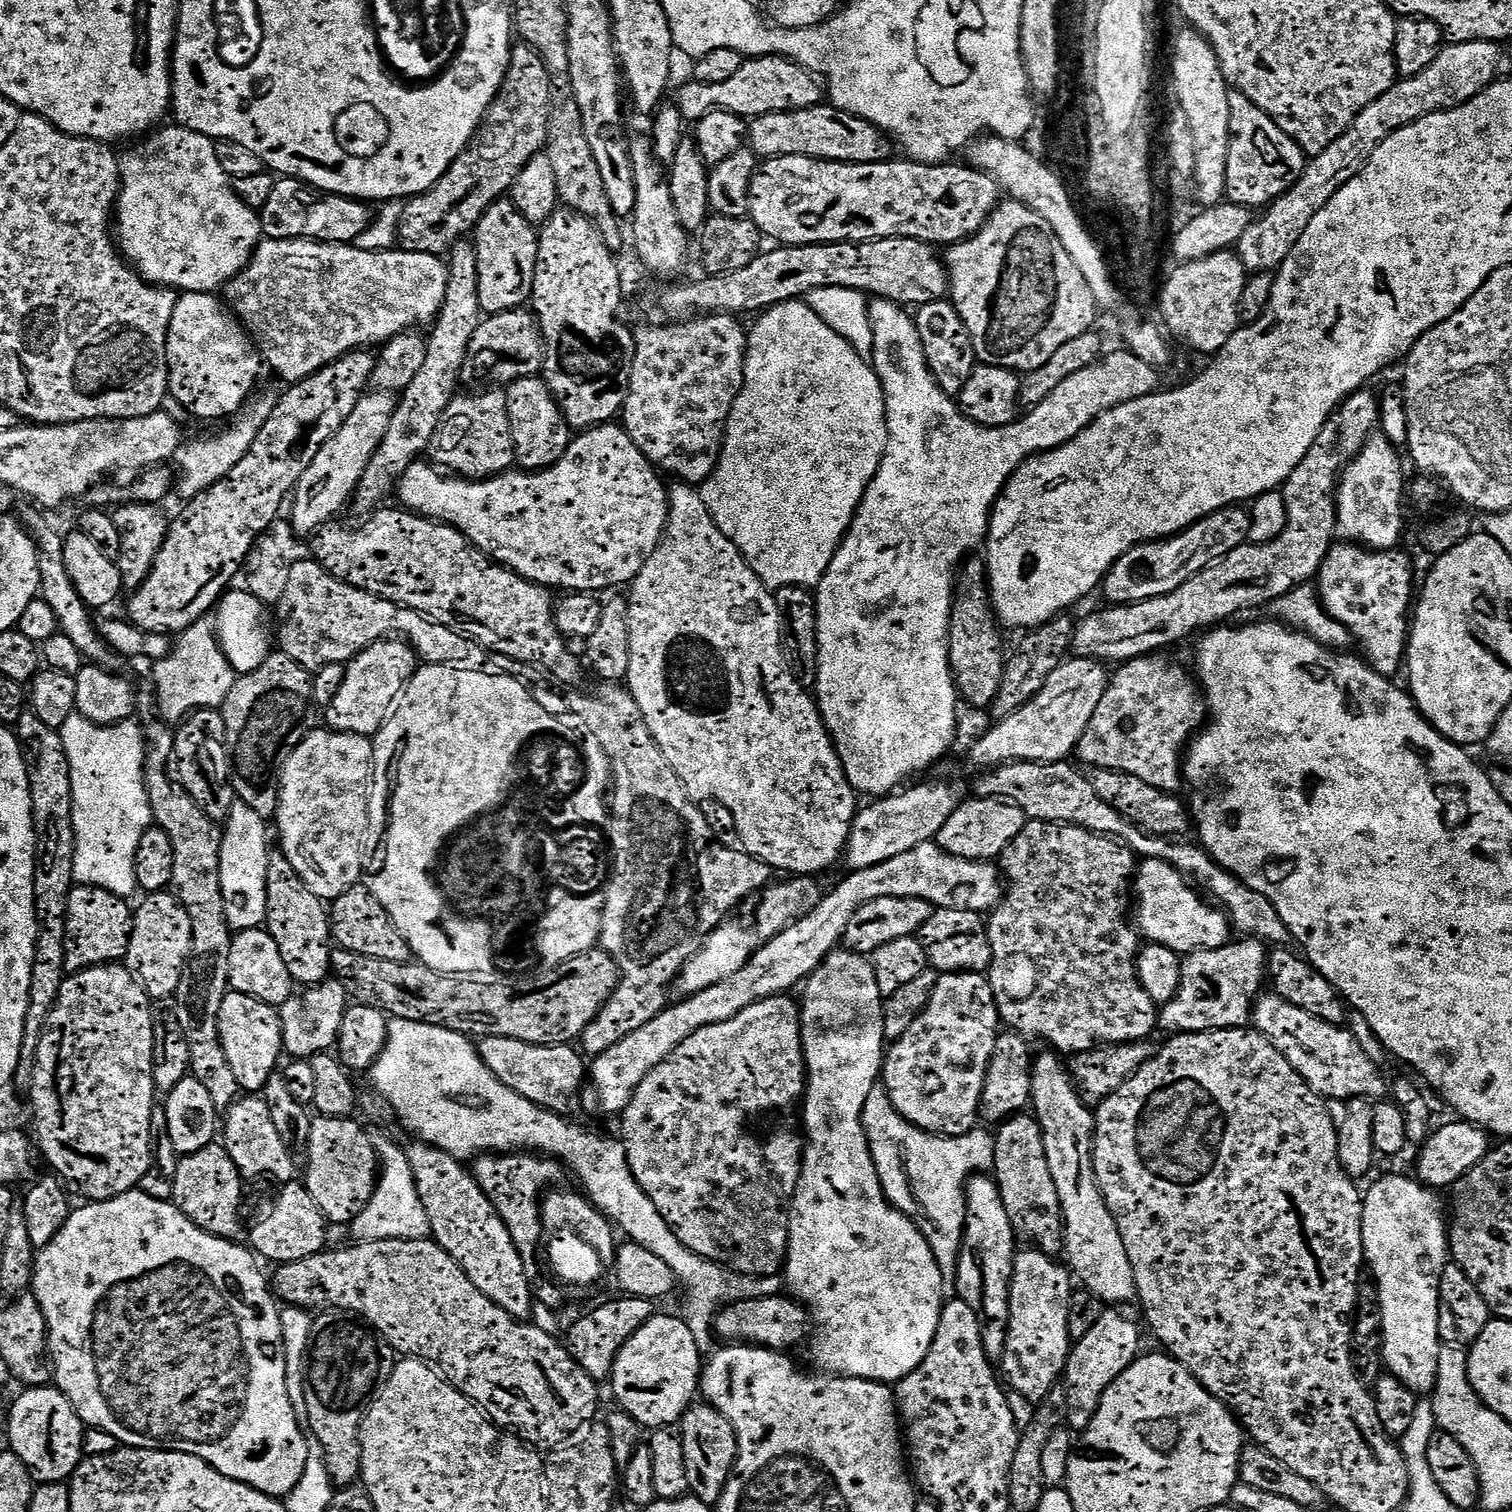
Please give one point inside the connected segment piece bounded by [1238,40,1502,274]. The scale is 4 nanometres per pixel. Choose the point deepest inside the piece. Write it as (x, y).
(1461, 71)

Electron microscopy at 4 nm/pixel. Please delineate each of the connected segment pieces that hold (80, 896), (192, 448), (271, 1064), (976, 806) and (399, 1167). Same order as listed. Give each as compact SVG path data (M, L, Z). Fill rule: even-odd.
M76 884L66 906L64 919L64 970L65 973L80 972L84 968L93 968L99 964L114 964L123 961L128 955L128 943L132 933L133 909L128 909L129 901L118 894L110 894L110 890L102 890L98 886Z
M275 395L256 398L257 396L231 421L233 424L229 428L224 428L213 436L200 436L189 444L188 441L181 443L180 451L174 457L175 467L181 468L174 484L174 492L181 496L181 501L192 500L222 478L226 478L226 474L230 474L230 470L234 470L234 466L238 466L238 462L242 462L242 458L246 458L246 454L252 451L254 438L258 438L277 402Z
M229 991L216 1017L222 1050L226 1050L226 1062L230 1062L234 1078L238 1078L238 1086L248 1094L263 1093L266 1082L277 1071L284 1052L279 1011L258 998Z
M968 798L956 807L954 814L950 814L950 818L946 818L946 824L936 835L935 843L939 844L942 850L958 858L992 862L1000 857L1006 850L1006 846L1010 846L1010 842L1014 842L1014 838L1018 838L1025 823L1026 817L1023 810L1009 804L1007 800Z
M378 1134L372 1136L372 1144L376 1147L378 1157L378 1175L376 1189L366 1202L362 1214L352 1220L350 1231L352 1240L426 1240L430 1236L430 1218L426 1218L426 1210L422 1200L418 1198L418 1188L414 1182L412 1167L408 1161L407 1151L399 1148L392 1140Z

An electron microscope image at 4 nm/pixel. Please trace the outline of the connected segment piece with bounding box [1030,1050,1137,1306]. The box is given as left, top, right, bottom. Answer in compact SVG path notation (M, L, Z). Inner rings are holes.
M1044 1050L1041 1056L1035 1057L1032 1065L1032 1098L1031 1107L1034 1109L1036 1121L1044 1131L1046 1146L1046 1162L1050 1166L1050 1174L1054 1174L1054 1186L1058 1186L1058 1198L1062 1206L1064 1218L1064 1250L1068 1256L1066 1264L1074 1273L1075 1279L1080 1280L1090 1294L1099 1298L1105 1306L1124 1306L1137 1299L1134 1270L1130 1270L1130 1258L1126 1258L1126 1246L1122 1246L1122 1234L1118 1234L1118 1226L1106 1206L1100 1193L1100 1187L1092 1165L1092 1138L1096 1135L1096 1118L1093 1109L1082 1099L1072 1083L1069 1069L1059 1055L1052 1050Z

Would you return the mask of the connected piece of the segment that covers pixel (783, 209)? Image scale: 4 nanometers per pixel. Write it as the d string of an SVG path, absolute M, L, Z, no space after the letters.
M774 156L756 169L748 194L747 219L758 226L761 237L769 236L780 246L866 243L895 236L918 239L931 246L951 246L972 237L1002 200L1000 187L991 176L967 163L956 163L921 164L919 160L893 158L881 164L843 164L809 156Z

